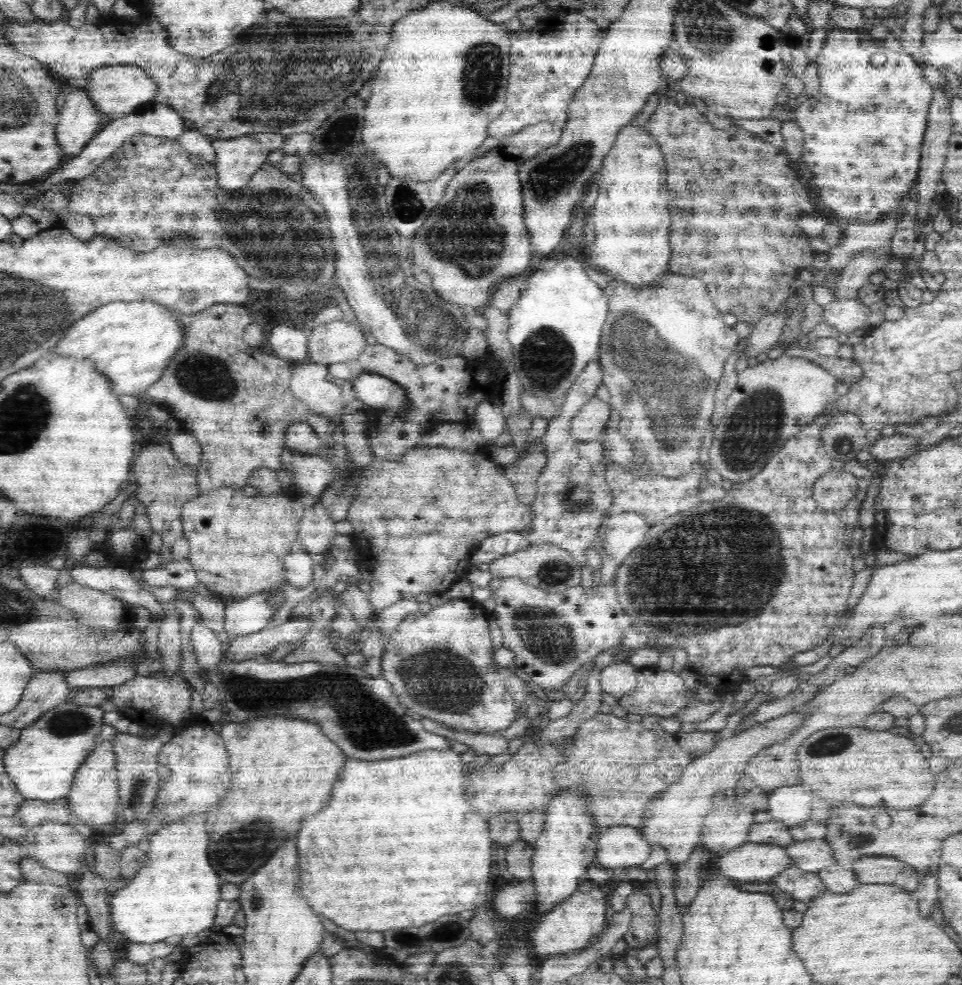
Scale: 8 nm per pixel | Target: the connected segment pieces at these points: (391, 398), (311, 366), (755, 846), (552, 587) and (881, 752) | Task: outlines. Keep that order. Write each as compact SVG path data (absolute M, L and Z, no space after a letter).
M362 373L352 376L351 383L358 399L370 408L380 409L384 413L403 415L409 407L405 390L390 378L380 373Z
M301 361L292 370L289 389L317 415L339 416L346 402L340 386L326 378L328 366Z
M746 842L718 857L715 872L724 873L738 883L754 883L773 879L792 865L785 847Z
M534 544L529 545L526 550L502 556L490 563L490 573L496 578L518 577L526 584L541 589L550 594L564 594L564 590L570 590L572 586L580 584L579 563L570 554L556 546L556 544Z
M832 727L814 732L803 741L802 746L795 751L798 762L800 782L808 784L818 798L832 800L850 800L862 806L888 806L896 810L907 810L920 806L934 792L936 776L928 768L928 760L922 756L920 748L914 740L904 735L898 736L888 732L888 729L873 731L862 727Z

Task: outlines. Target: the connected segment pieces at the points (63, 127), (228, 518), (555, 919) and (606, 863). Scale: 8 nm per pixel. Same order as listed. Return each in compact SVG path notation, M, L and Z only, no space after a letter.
M74 87L66 96L65 102L56 122L55 137L63 154L71 157L82 152L107 120L96 109L85 87Z
M220 487L214 490L206 491L203 495L198 495L190 502L184 504L182 508L182 523L183 523L183 537L188 540L190 548L189 556L187 557L196 571L197 579L200 582L202 591L207 594L212 594L218 598L233 598L235 600L244 599L251 595L262 593L270 589L278 589L285 584L284 568L282 562L288 554L292 552L303 551L303 543L299 538L299 526L301 525L302 517L305 513L305 506L298 499L291 499L279 494L259 495L259 496L244 496L242 490L233 489L230 487Z
M599 887L587 892L573 892L566 900L556 904L550 912L537 916L528 940L533 954L542 959L554 954L568 954L586 949L592 936L602 934L606 928L606 903L609 897Z
M614 825L602 829L594 863L610 872L615 868L640 866L652 852L651 844L636 827Z

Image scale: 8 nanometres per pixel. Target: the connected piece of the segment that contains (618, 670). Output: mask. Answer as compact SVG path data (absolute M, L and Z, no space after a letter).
M620 662L605 668L600 676L602 690L616 699L630 694L636 688L637 669L630 662Z

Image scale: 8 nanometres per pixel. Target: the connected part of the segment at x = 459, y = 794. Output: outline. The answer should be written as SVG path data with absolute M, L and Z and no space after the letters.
M427 750L415 752L406 756L392 757L382 760L358 760L347 757L340 780L334 784L332 802L318 814L306 816L304 824L298 832L296 846L298 846L299 887L306 902L312 906L314 912L330 918L332 922L348 930L372 930L382 932L390 928L410 928L434 922L444 914L458 914L462 910L483 910L487 907L488 890L490 884L490 870L492 870L492 840L490 828L484 818L480 818L472 806L466 802L464 792L464 763L460 761L460 753L454 750Z

